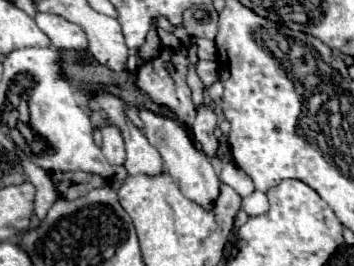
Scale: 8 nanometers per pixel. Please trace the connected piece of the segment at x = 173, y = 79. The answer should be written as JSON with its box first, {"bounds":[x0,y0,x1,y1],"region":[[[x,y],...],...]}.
{"bounds":[136,50,194,126],"region":[[[162,50],[156,58],[144,62],[140,68],[138,68],[138,74],[136,74],[136,86],[142,94],[146,94],[152,102],[160,104],[160,106],[168,106],[176,120],[180,120],[182,124],[190,126],[190,122],[194,122],[194,106],[192,106],[192,100],[190,100],[190,88],[186,84],[186,74],[188,74],[188,58],[182,56],[182,54],[176,54],[172,50]]]}

